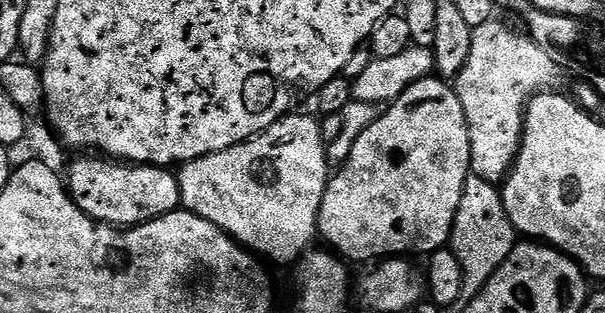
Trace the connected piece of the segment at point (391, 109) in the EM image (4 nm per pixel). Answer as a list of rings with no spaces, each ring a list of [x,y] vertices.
[[[427,77],[424,79],[416,80],[411,84],[409,88],[398,99],[395,99],[394,102],[391,102],[389,106],[385,108],[379,114],[378,119],[376,121],[372,121],[372,125],[368,125],[368,129],[364,129],[364,133],[360,133],[359,139],[356,140],[356,145],[352,145],[352,153],[348,153],[348,161],[346,163],[341,164],[331,174],[329,183],[326,184],[326,192],[324,193],[324,201],[320,205],[320,213],[318,214],[318,235],[321,238],[326,238],[328,242],[331,243],[333,250],[337,252],[339,256],[343,260],[351,261],[350,259],[355,259],[358,263],[366,263],[369,264],[371,261],[377,260],[379,257],[415,257],[414,255],[423,255],[423,257],[429,256],[431,253],[435,251],[443,250],[449,244],[450,234],[452,233],[452,229],[454,228],[454,218],[456,217],[456,209],[460,209],[460,197],[464,193],[464,181],[467,177],[472,173],[470,170],[470,121],[468,118],[467,108],[462,106],[462,96],[459,94],[457,90],[454,91],[449,82],[444,79],[440,79],[437,77]]]

